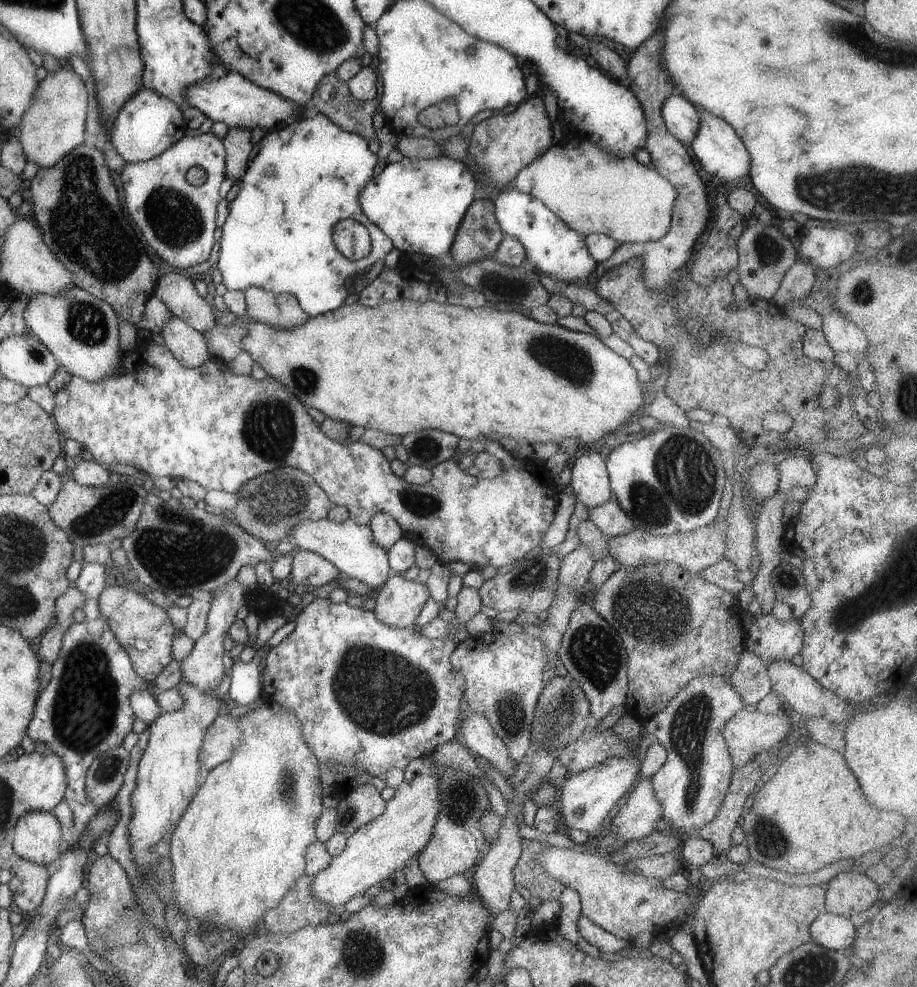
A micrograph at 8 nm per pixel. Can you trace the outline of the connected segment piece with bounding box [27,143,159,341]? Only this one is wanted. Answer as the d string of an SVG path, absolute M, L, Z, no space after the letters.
M85 143L50 168L40 167L27 184L33 207L31 218L38 222L48 248L73 274L75 286L113 306L119 322L126 320L137 329L138 341L150 341L152 333L138 329L137 324L148 299L156 292L158 268L122 213L110 171L103 150Z

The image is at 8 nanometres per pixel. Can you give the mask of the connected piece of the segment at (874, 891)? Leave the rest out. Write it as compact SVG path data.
M858 869L839 872L831 878L825 892L825 910L855 919L878 900L880 888Z

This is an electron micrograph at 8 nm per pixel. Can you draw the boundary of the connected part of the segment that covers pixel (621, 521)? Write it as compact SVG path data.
M614 496L603 505L589 509L589 518L605 537L619 537L635 529L634 523Z

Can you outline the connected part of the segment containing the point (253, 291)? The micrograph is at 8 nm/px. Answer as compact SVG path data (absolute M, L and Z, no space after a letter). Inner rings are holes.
M248 287L244 290L247 304L245 319L258 321L277 329L293 329L305 323L311 316L306 314L299 305L298 299L290 293L276 294L258 287Z

